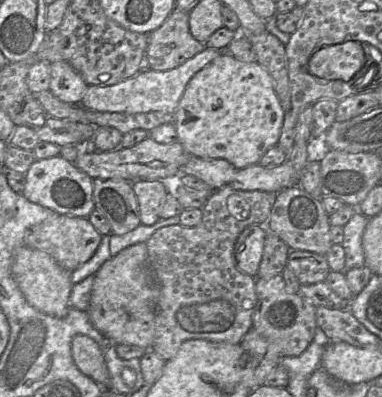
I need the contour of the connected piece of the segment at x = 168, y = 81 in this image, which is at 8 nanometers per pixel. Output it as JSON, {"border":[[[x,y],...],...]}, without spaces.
{"border":[[[205,47],[205,49],[197,53],[194,57],[174,69],[165,71],[142,69],[135,76],[114,85],[88,86],[81,100],[81,106],[86,110],[99,112],[136,114],[159,111],[175,113],[190,79],[218,57],[221,52],[214,48]]]}

